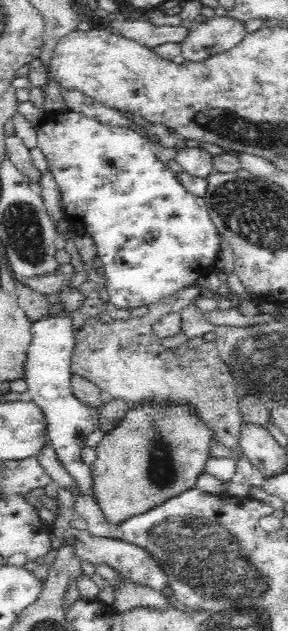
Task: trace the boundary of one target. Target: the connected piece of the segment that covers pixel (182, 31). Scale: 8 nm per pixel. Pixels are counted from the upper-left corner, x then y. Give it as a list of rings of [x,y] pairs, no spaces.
[[[121,17],[111,21],[109,29],[153,49],[162,43],[181,43],[190,31],[183,25],[157,25],[141,20],[126,21]]]

